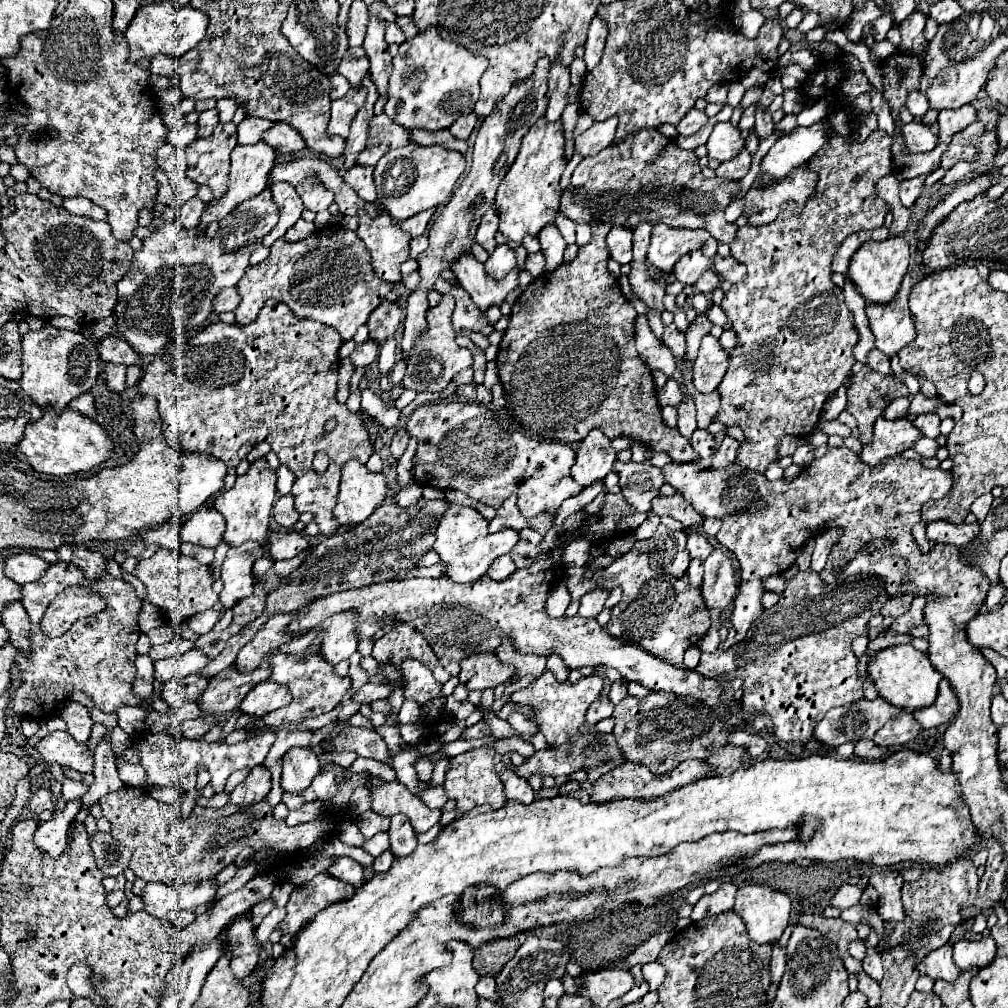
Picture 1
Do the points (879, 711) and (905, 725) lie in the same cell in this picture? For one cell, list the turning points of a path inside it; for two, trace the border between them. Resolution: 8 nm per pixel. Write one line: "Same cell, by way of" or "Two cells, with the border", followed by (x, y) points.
Two cells, with the border (873, 740), (876, 732), (881, 730), (882, 726), (889, 723), (891, 719), (897, 719), (903, 712), (903, 709)

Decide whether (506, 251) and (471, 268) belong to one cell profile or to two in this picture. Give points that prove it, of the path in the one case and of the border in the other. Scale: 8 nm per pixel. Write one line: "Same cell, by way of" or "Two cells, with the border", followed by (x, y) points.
Two cells, with the border (484, 263), (486, 272), (491, 276), (491, 279), (496, 280), (502, 279), (508, 272), (511, 272), (515, 267), (517, 267)

